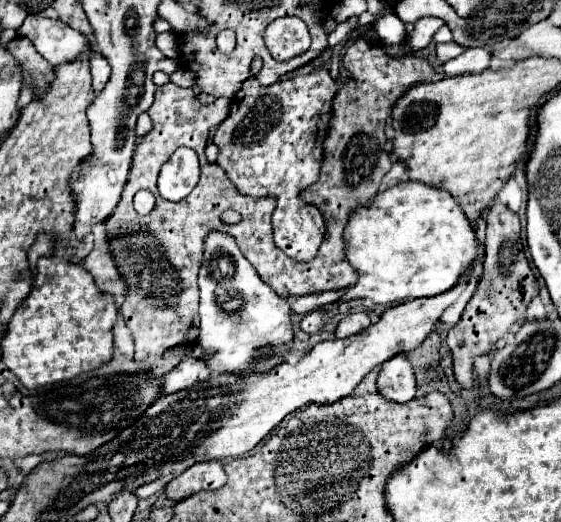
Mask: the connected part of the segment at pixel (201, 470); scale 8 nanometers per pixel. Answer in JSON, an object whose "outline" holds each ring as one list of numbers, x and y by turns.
{"outline":[[205,461,205,463,193,465,189,471,181,473,177,479,171,479,163,487,163,493,169,501,177,503,203,489,221,489,225,485,225,479,227,475,221,461]]}

